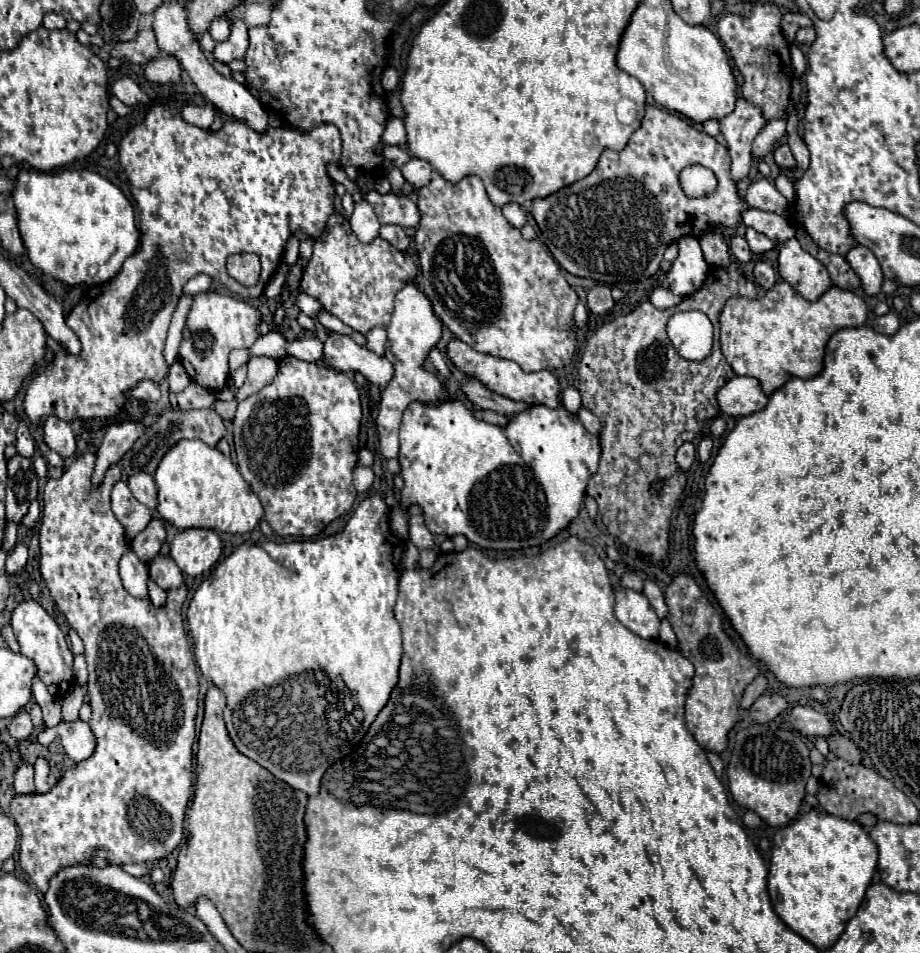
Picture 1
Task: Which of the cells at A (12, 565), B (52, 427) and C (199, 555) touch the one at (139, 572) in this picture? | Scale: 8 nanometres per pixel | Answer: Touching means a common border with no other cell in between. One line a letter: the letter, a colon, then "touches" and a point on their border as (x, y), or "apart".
A: apart
B: apart
C: apart

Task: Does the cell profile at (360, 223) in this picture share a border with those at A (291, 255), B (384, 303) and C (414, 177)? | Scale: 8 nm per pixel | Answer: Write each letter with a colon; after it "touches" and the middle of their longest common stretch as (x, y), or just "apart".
A: apart
B: touches (357, 236)
C: apart

